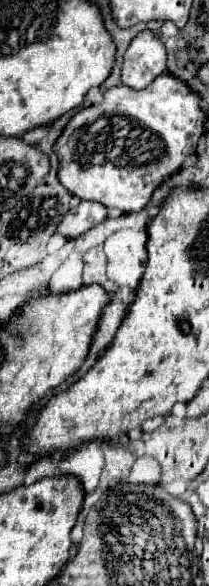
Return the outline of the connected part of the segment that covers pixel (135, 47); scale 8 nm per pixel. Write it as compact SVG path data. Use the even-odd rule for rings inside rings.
M142 31L124 55L122 83L132 89L144 89L166 71L166 47L154 31Z

